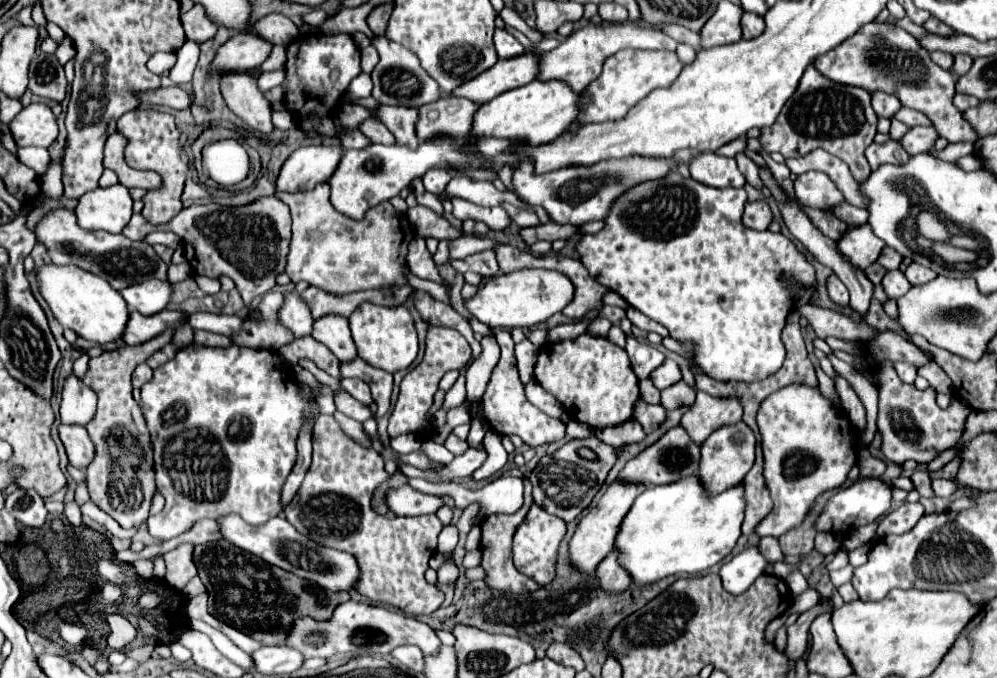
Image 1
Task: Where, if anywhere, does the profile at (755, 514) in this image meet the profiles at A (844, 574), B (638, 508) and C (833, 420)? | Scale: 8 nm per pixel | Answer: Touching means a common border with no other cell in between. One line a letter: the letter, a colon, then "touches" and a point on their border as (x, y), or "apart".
A: apart
B: touches (744, 508)
C: touches (767, 489)

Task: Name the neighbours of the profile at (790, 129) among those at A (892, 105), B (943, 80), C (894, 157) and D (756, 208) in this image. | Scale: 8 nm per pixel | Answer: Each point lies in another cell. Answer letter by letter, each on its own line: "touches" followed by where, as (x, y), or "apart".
A: touches (872, 107)
B: touches (839, 83)
C: touches (866, 157)
D: apart

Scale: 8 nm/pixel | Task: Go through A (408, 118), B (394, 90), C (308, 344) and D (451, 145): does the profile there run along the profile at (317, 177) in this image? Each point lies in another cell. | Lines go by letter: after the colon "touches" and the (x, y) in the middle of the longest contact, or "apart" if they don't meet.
A: apart
B: apart
C: apart
D: touches (337, 165)

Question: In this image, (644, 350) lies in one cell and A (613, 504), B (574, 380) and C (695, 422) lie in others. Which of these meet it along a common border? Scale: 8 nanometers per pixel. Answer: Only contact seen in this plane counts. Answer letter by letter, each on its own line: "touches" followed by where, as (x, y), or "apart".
A: apart
B: touches (631, 364)
C: apart

